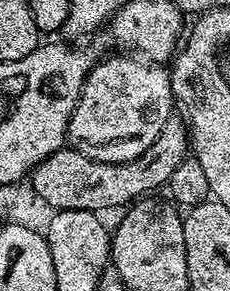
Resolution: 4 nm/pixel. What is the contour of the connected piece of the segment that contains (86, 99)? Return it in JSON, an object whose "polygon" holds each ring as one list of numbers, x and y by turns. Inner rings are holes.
{"polygon":[[116,53,93,66,88,80,84,83,82,93,78,97,78,105,70,117,67,142,78,153,103,163,125,163,150,149,154,145,154,137,162,133,162,125,166,125,169,115,174,111,172,98,172,80,163,66,145,61,132,53]]}

